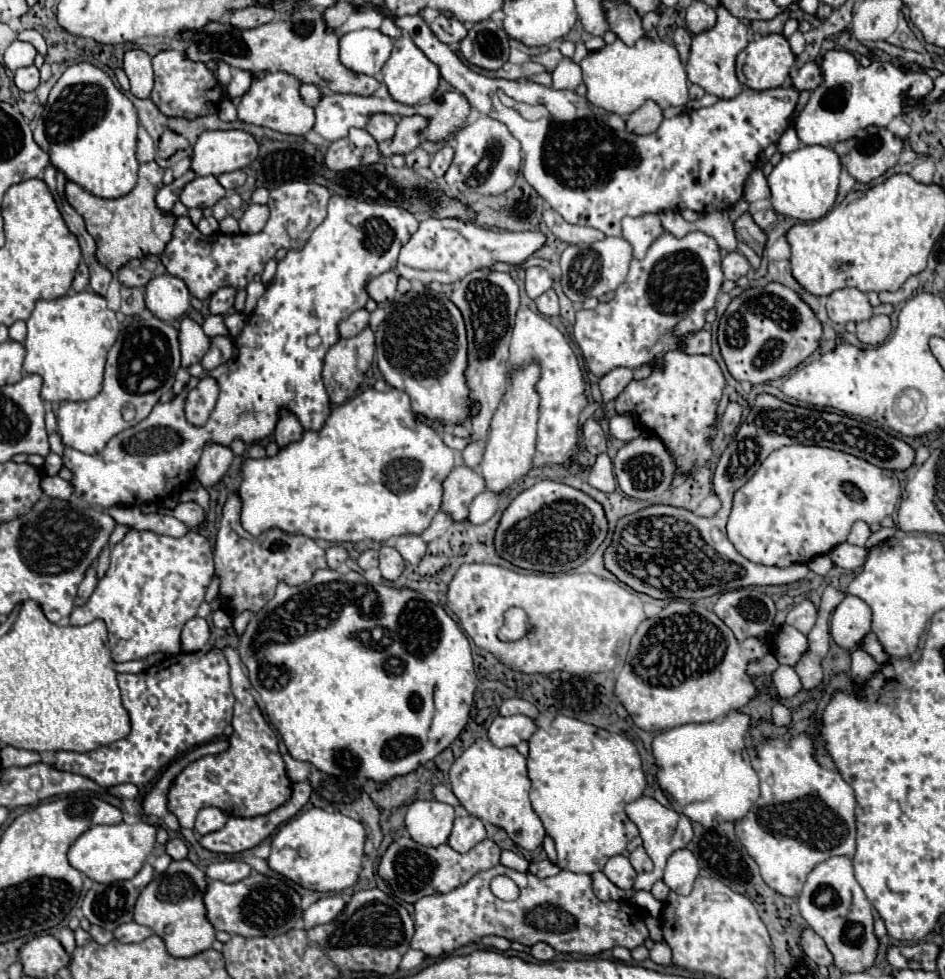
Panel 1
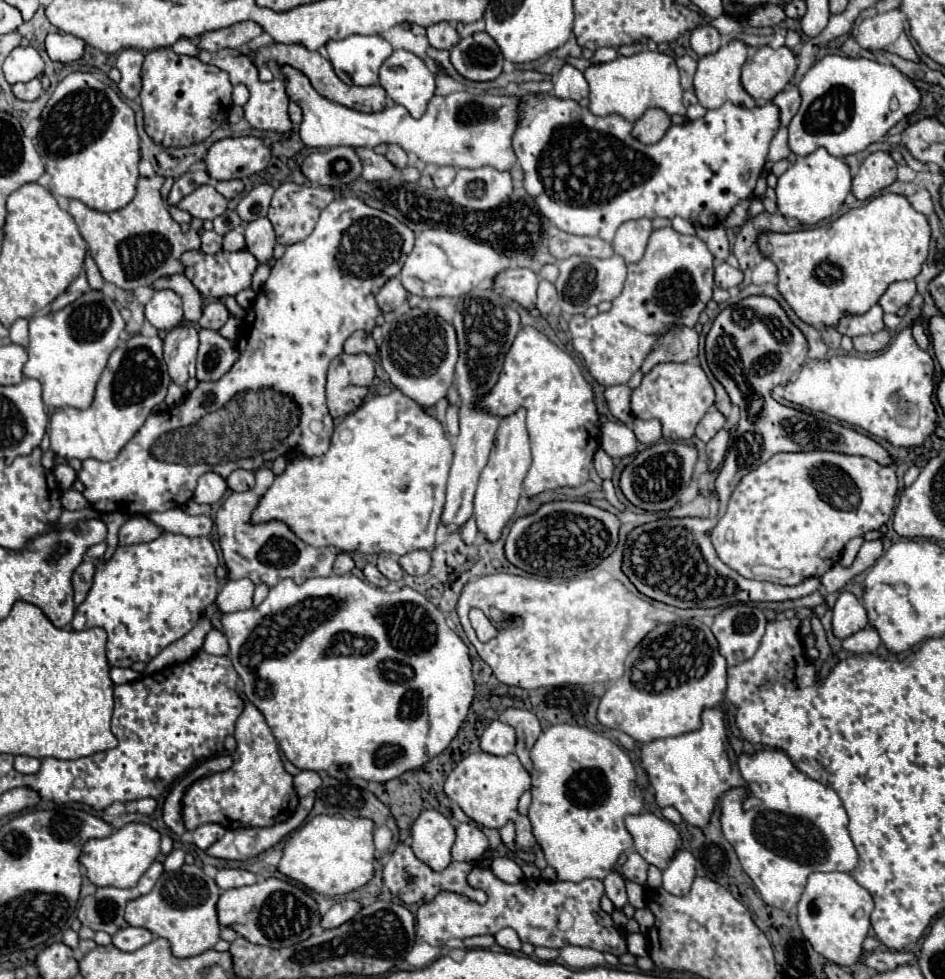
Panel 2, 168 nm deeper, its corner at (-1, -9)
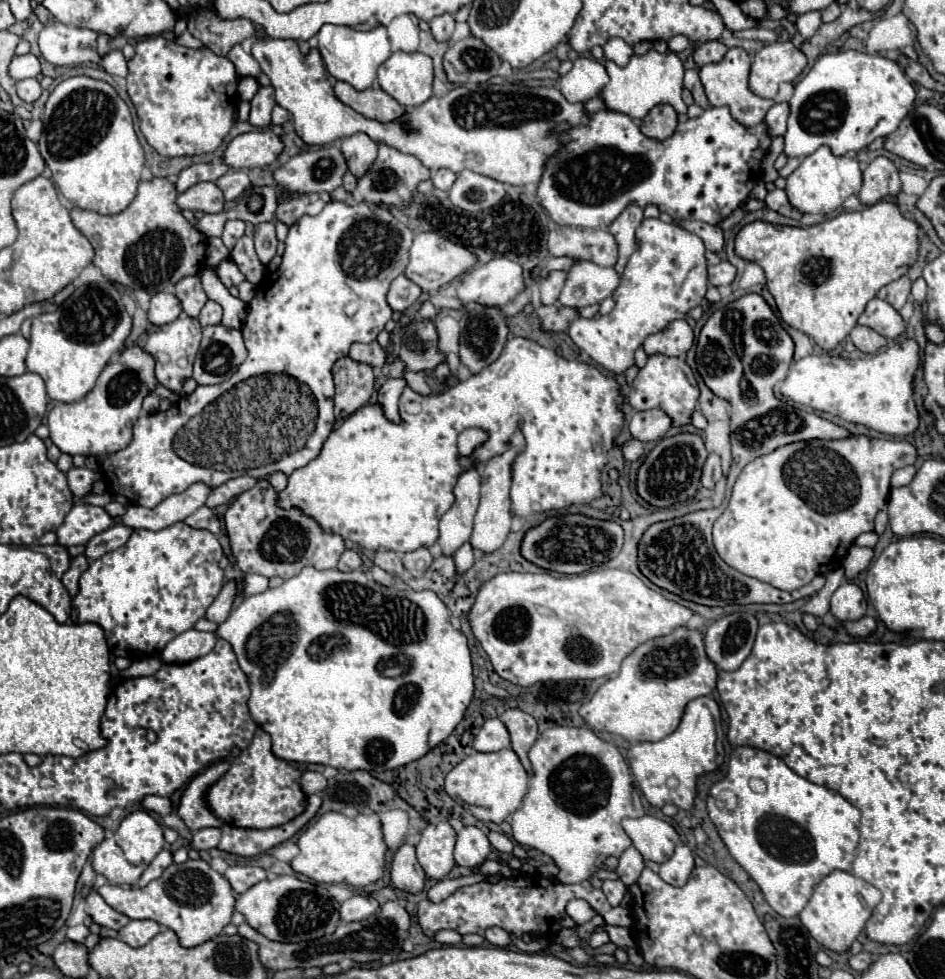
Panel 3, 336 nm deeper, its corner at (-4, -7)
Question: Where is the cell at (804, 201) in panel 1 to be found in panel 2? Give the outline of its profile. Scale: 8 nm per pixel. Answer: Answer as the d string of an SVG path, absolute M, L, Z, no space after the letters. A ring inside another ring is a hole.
M819 147L815 153L807 157L797 157L797 161L779 177L779 183L775 187L779 213L787 219L795 217L803 225L815 225L835 215L849 191L851 191L849 165L843 159L829 155L823 147Z

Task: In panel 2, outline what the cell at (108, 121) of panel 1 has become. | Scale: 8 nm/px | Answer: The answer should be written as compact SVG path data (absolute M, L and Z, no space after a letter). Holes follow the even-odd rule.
M69 73L41 113L37 151L51 175L49 191L79 199L95 211L117 211L135 197L139 179L139 137L133 109L91 73Z

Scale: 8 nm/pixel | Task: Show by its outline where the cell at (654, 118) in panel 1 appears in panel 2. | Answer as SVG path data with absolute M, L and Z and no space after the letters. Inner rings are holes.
M649 109L635 121L633 137L641 143L657 143L671 127L671 117L663 109Z

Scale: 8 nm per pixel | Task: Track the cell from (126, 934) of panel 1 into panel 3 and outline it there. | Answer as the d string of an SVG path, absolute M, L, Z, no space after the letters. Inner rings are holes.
M130 921L118 931L118 939L128 943L130 947L142 947L160 931L162 927L156 921Z

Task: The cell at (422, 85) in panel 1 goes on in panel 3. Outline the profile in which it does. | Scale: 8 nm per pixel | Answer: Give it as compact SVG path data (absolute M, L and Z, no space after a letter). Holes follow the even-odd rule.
M392 53L378 69L380 87L412 109L432 97L432 61L424 53Z

